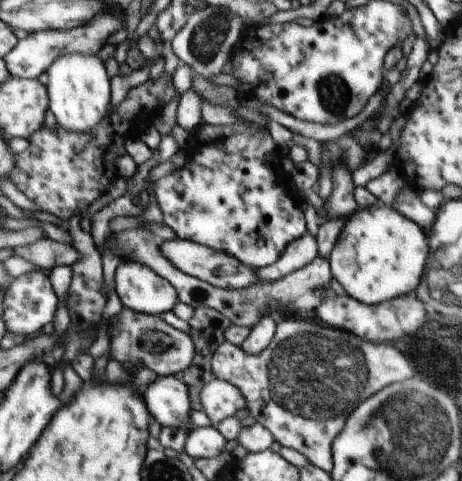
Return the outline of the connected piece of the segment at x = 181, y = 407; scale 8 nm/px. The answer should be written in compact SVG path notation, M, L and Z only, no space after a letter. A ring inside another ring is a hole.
M156 376L144 390L145 404L161 426L181 428L188 422L191 409L189 390L178 376Z

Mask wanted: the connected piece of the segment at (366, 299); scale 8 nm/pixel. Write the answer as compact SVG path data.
M375 204L366 209L357 208L355 212L347 216L347 220L343 223L334 240L333 248L327 260L332 278L341 284L347 295L357 299L360 303L374 305L413 292L419 284L421 274L423 274L427 254L429 254L429 250L427 250L425 236L421 232L420 226L417 226L406 216L399 214L393 207Z

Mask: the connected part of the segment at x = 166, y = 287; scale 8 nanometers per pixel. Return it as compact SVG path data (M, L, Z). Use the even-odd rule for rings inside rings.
M121 260L114 270L114 284L122 306L136 313L158 315L179 301L172 283L135 261Z

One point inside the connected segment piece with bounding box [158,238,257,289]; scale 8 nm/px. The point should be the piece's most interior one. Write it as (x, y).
(221, 270)

